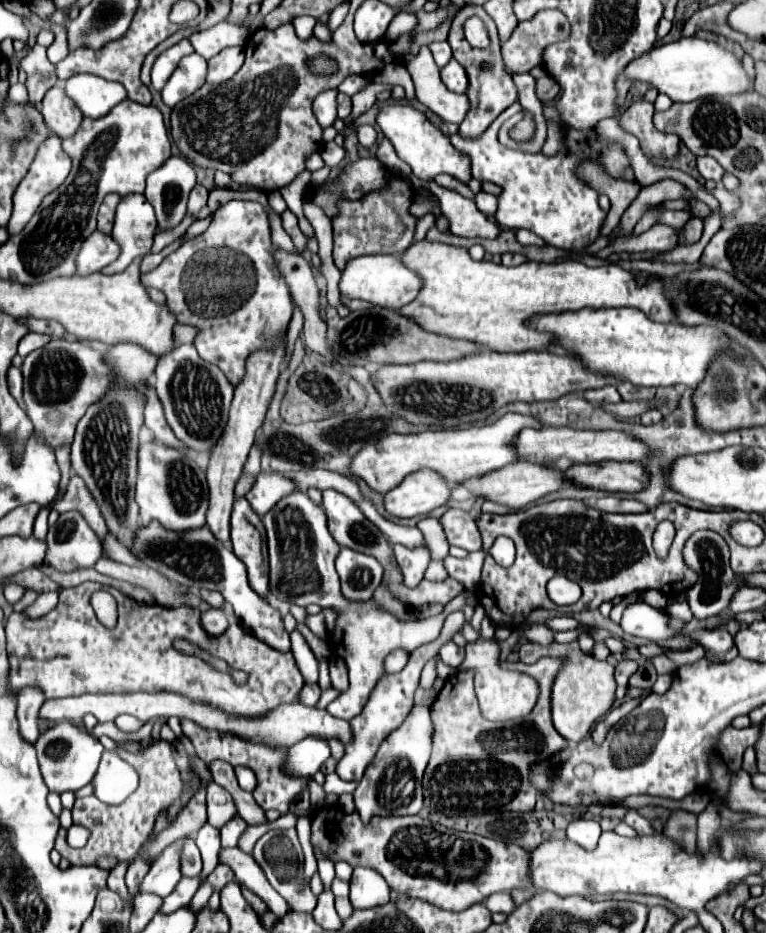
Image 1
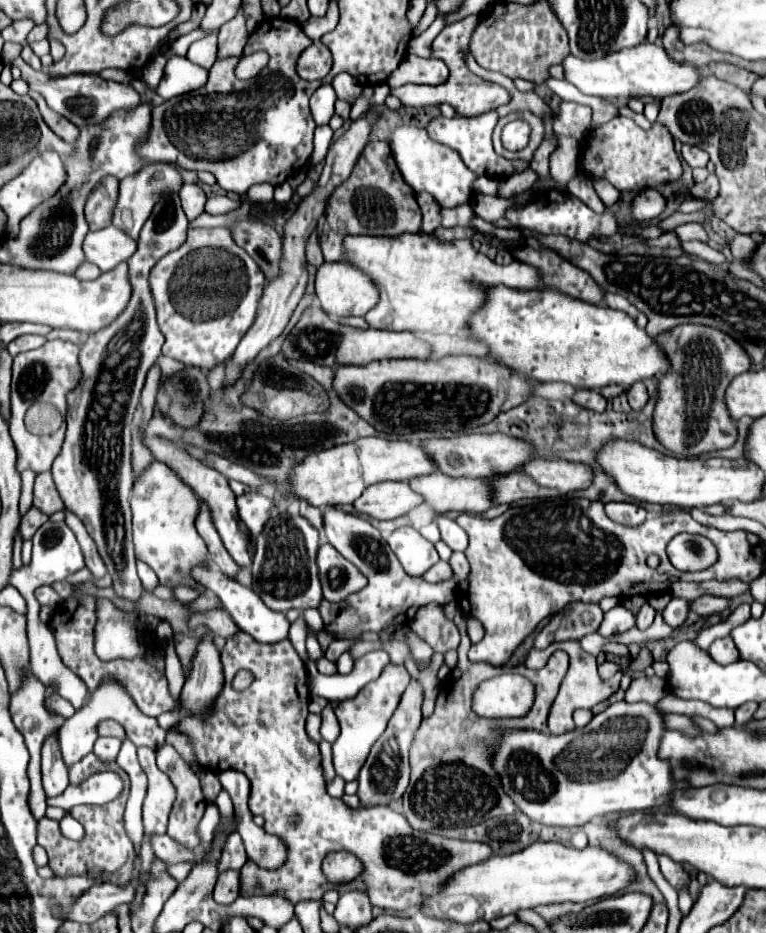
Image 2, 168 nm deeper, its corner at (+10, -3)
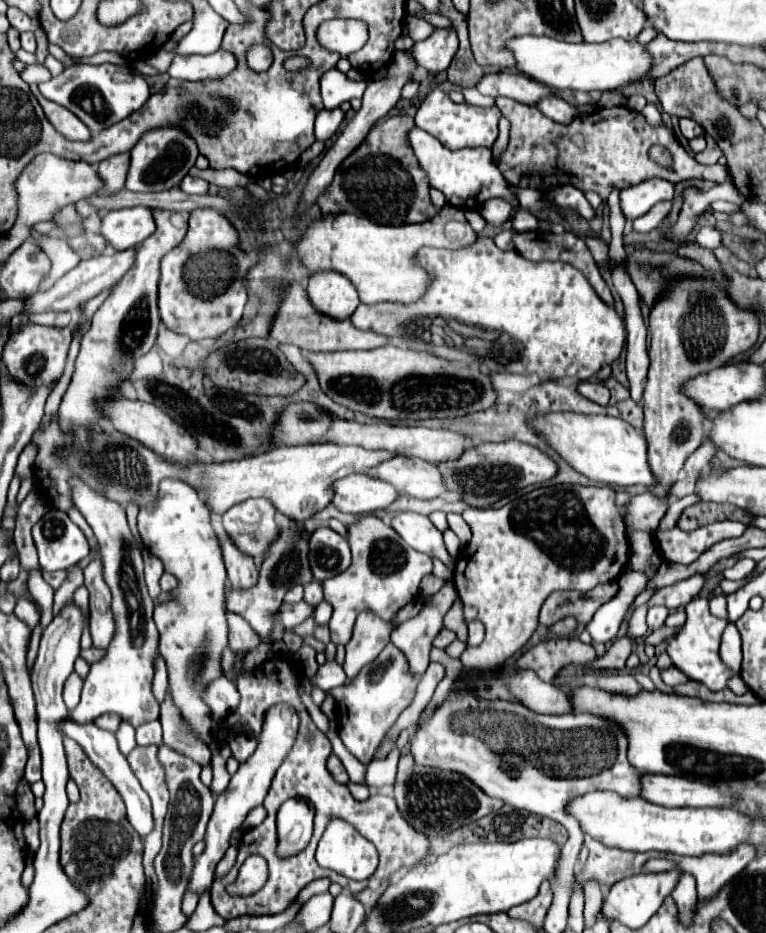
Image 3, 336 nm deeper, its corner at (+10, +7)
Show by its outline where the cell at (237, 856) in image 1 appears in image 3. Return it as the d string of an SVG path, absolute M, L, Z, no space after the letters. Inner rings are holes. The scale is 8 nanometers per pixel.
M69 718L65 722L65 734L69 738L73 738L77 744L81 744L85 754L89 756L89 760L113 782L113 786L119 790L119 794L121 794L121 798L123 798L123 802L127 806L127 820L129 820L129 824L139 832L141 838L147 838L153 832L153 828L155 828L153 814L151 814L151 802L147 800L149 796L145 794L145 790L137 782L137 776L133 774L127 758L121 754L121 750L117 746L115 734L109 732L109 730L103 730L103 728L95 726L95 724L93 726L77 726L75 722L69 722Z

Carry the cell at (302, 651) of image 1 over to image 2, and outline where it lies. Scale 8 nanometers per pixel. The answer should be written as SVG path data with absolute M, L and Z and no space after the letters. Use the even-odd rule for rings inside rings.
M303 614L291 624L291 630L289 630L289 640L293 644L293 648L297 650L297 654L305 660L307 658L307 650L305 650L305 636L307 636L307 624L305 624L305 618Z

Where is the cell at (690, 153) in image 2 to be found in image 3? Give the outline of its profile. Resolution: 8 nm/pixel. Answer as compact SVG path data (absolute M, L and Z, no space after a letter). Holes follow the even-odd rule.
M681 118L679 120L679 126L681 126L681 134L687 138L687 140L693 140L693 138L699 138L705 134L705 130L693 122L693 120L687 120L687 118Z

